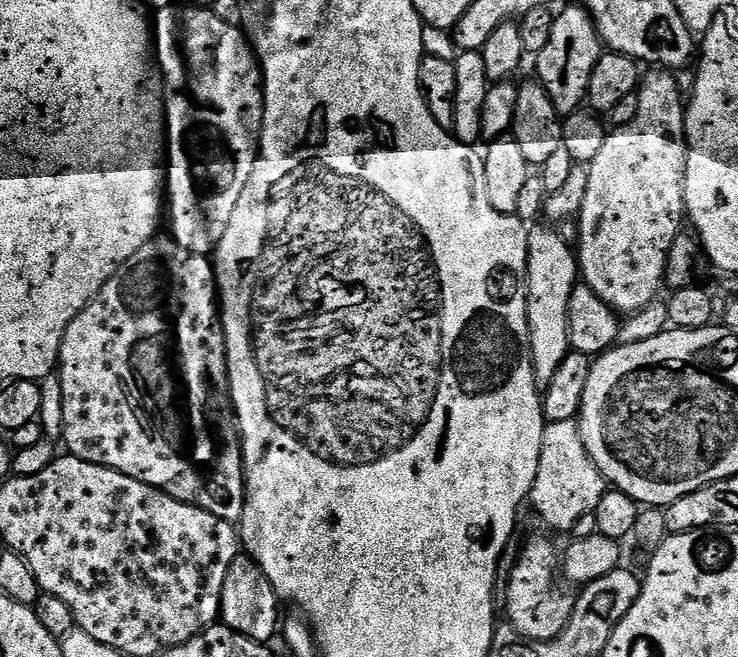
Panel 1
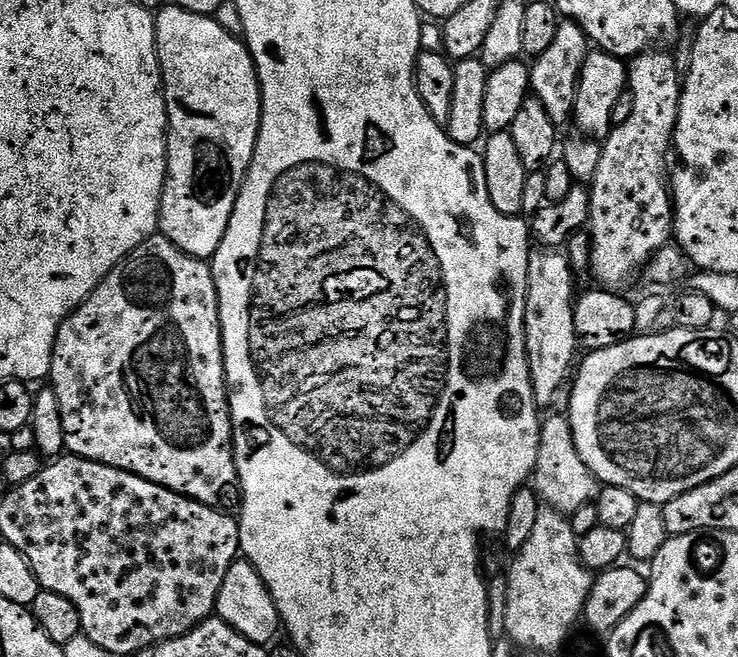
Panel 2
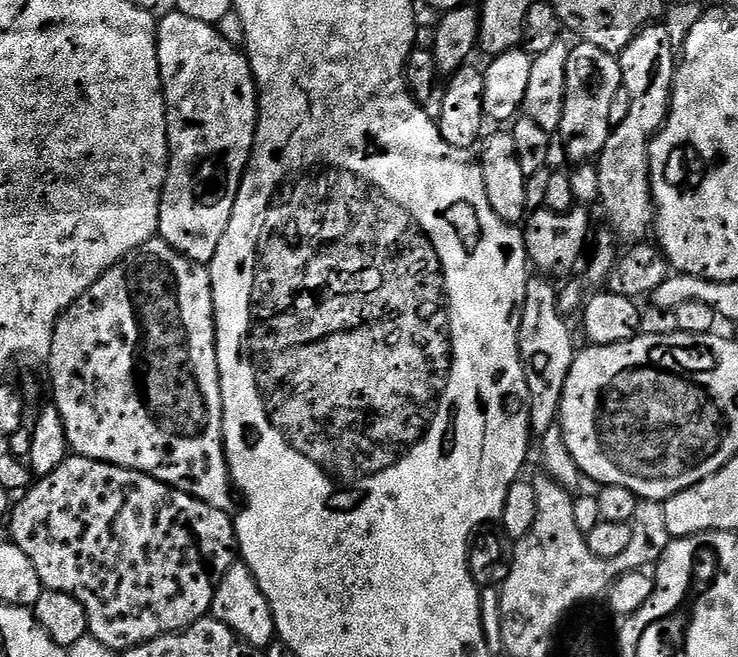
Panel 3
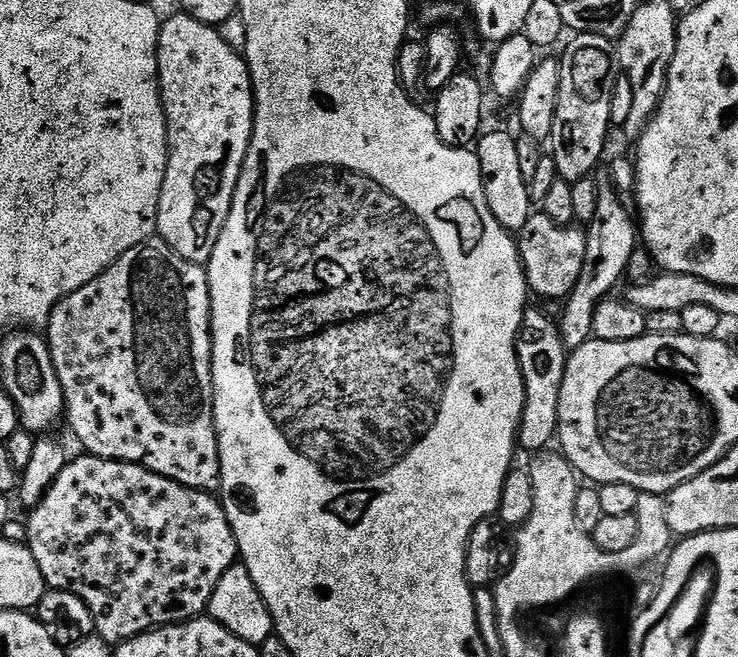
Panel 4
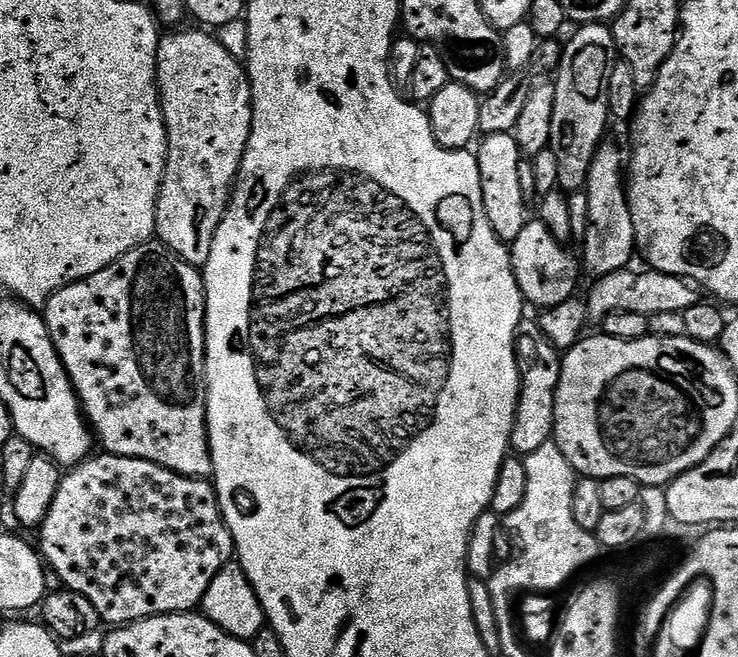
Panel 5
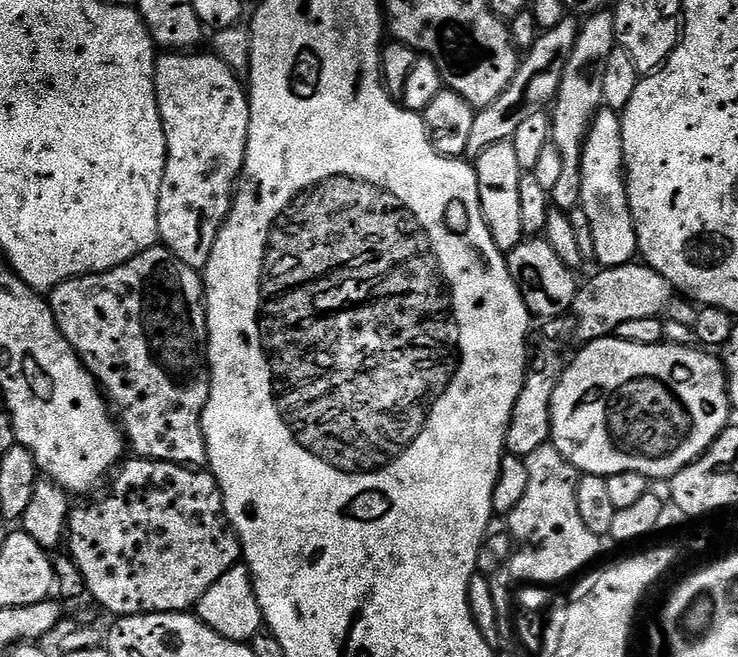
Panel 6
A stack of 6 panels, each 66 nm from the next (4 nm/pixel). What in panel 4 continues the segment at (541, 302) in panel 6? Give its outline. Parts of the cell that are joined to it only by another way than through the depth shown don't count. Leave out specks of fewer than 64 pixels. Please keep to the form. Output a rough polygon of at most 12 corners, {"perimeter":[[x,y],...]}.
{"perimeter":[[533,214],[518,233],[529,293],[563,302],[586,231]]}

